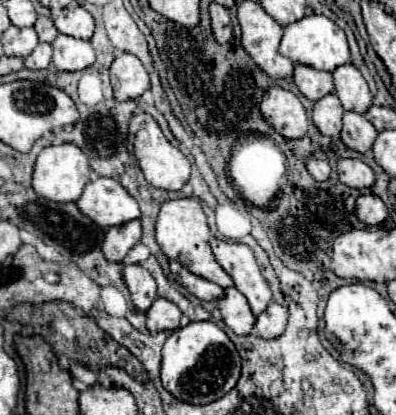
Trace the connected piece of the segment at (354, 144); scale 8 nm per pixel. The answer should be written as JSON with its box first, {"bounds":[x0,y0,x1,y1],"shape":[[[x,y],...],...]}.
{"bounds":[341,112,377,154],"shape":[[[345,112],[341,140],[343,140],[343,144],[347,148],[365,154],[365,152],[371,150],[375,138],[377,138],[377,130],[375,130],[375,126],[363,114]]]}

